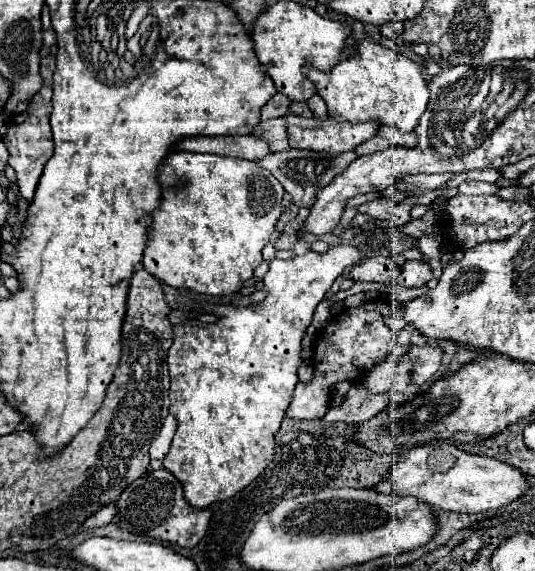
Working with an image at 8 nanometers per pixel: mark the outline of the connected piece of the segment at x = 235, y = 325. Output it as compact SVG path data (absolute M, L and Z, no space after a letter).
M332 245L328 253L324 255L318 255L314 251L302 255L302 257L294 257L294 259L288 259L288 261L282 261L282 259L274 259L270 263L270 271L264 275L264 289L268 291L268 297L260 303L260 307L256 309L250 309L250 307L234 307L234 305L204 305L202 309L204 311L210 311L214 315L218 315L218 321L212 323L212 325L200 325L196 319L188 321L184 327L174 327L174 343L172 347L168 349L168 369L170 369L170 381L172 381L172 387L170 387L170 413L176 415L178 419L178 429L176 429L176 435L172 439L172 447L170 447L170 453L164 457L164 469L166 471L172 471L172 475L182 483L184 487L184 497L186 501L196 507L196 509L206 509L218 501L226 501L230 497L234 497L238 491L242 491L244 487L248 487L260 473L262 469L268 467L268 463L274 459L274 435L276 431L280 429L280 423L284 419L284 413L292 401L292 393L294 393L294 387L298 383L298 367L302 365L302 357L300 357L300 351L302 351L302 337L308 329L308 325L312 323L312 315L314 315L314 309L316 305L324 299L326 291L332 287L334 279L338 275L344 273L344 269L348 265L354 265L362 259L362 251L352 247L352 245Z

